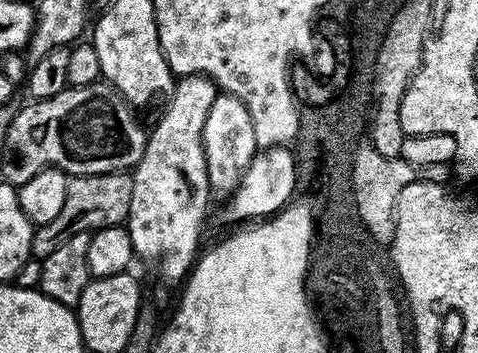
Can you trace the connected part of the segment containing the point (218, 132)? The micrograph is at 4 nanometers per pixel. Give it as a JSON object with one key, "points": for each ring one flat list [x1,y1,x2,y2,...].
{"points":[[225,92,219,93,208,112,202,143,211,191,215,195,233,194,238,188,238,181,246,175,251,160,260,150,256,132,252,128,252,116,248,116,248,108,244,108,240,99]]}

